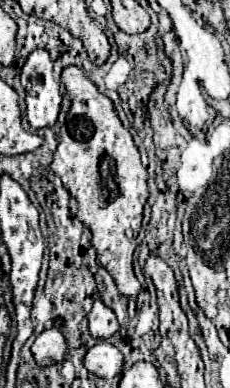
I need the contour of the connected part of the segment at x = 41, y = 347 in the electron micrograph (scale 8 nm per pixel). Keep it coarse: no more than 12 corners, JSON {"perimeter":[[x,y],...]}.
{"perimeter":[[43,331],[35,339],[37,365],[63,361],[67,343],[63,333]]}

